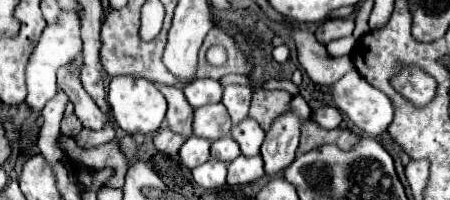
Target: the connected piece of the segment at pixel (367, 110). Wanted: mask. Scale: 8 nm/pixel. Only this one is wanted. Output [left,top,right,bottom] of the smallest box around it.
[331,70,393,136]

